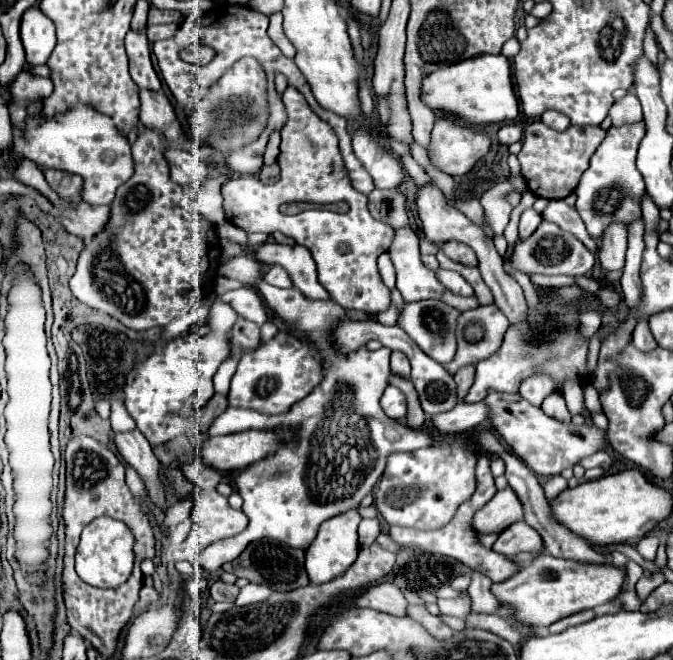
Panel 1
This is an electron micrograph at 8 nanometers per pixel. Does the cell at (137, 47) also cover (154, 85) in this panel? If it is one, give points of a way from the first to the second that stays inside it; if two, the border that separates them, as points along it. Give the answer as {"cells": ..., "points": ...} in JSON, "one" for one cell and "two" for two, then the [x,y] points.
{"cells":"one","points":[[137,60],[153,78]]}

